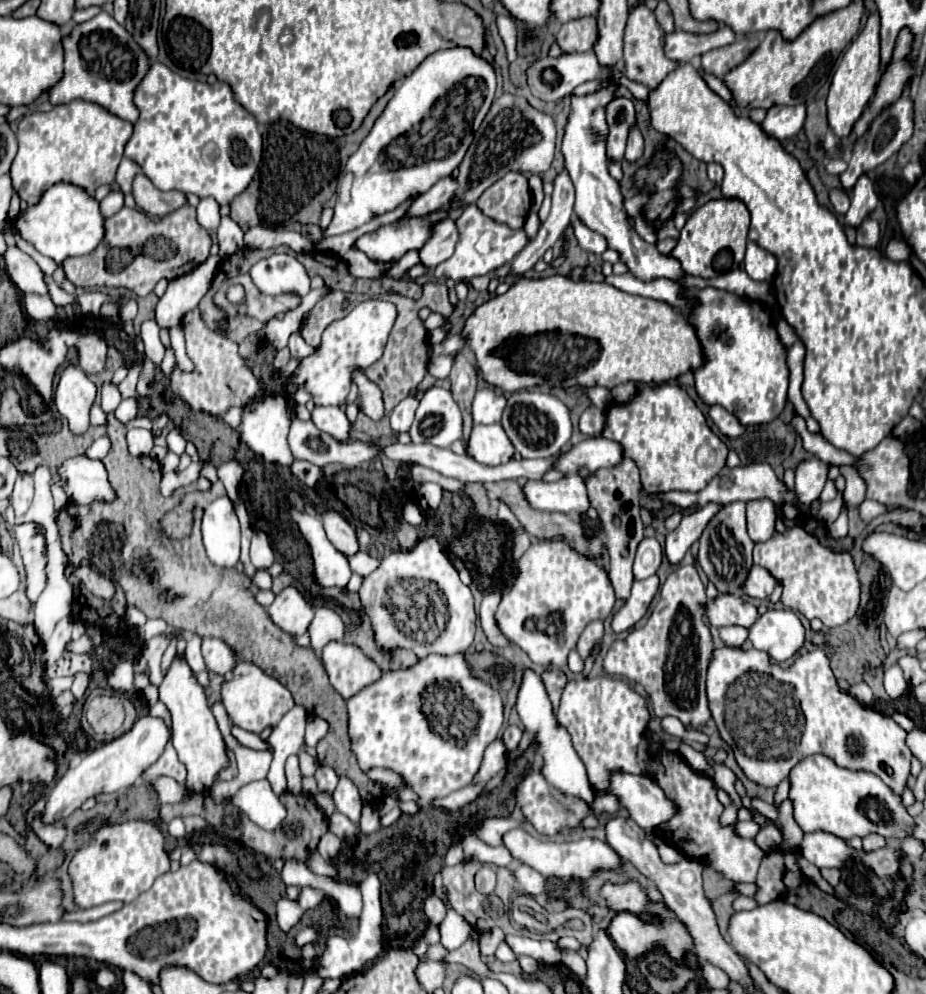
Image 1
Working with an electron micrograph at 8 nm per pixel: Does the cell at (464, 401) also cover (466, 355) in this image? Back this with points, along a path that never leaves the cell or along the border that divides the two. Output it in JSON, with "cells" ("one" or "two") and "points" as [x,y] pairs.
{"cells":"one","points":[[462,378]]}

